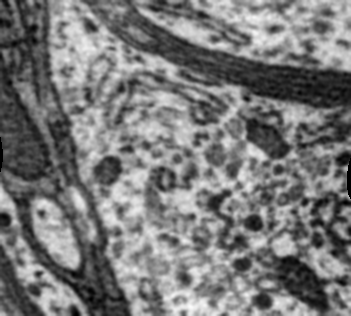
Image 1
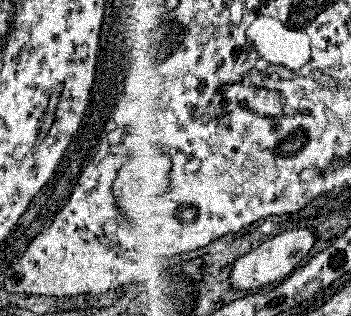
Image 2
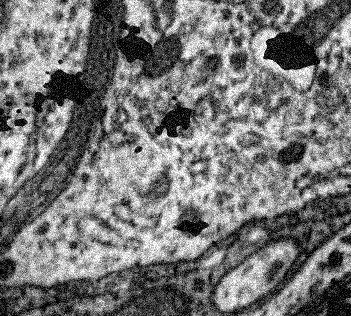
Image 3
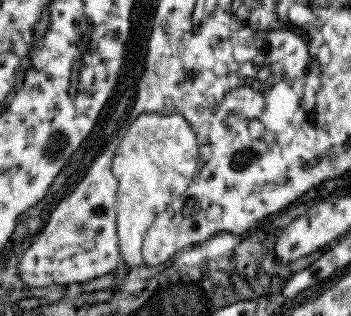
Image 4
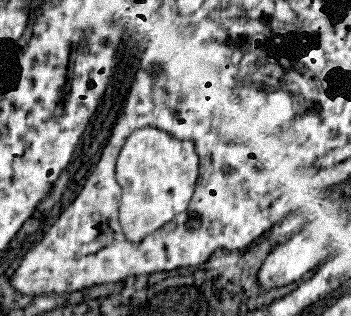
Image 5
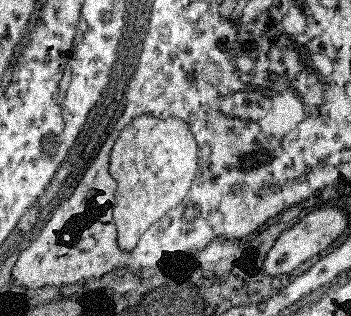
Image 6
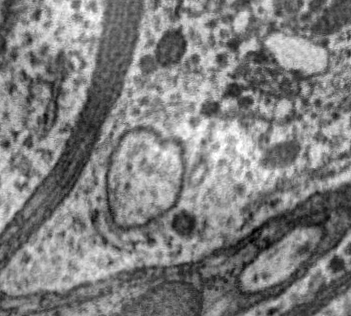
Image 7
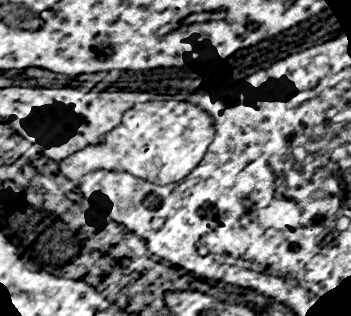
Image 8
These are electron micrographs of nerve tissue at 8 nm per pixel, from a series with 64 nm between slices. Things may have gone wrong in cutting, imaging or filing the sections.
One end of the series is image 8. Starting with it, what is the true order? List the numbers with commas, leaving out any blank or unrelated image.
8, 4, 6, 5, 7, 2, 3, 1

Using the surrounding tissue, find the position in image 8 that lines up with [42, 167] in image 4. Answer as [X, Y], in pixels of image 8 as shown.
[82, 54]

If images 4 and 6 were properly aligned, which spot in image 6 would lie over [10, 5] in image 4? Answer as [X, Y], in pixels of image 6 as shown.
[8, 4]

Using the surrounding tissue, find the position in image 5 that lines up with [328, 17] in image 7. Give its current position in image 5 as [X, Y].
[314, 9]

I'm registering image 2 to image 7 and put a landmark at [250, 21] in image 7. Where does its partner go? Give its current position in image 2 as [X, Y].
[244, 9]

